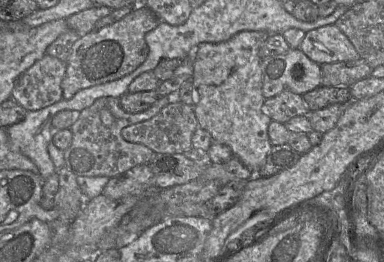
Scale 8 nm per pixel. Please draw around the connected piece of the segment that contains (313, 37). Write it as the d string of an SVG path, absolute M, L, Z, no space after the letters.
M335 24L306 32L299 49L319 65L361 59L351 41Z

